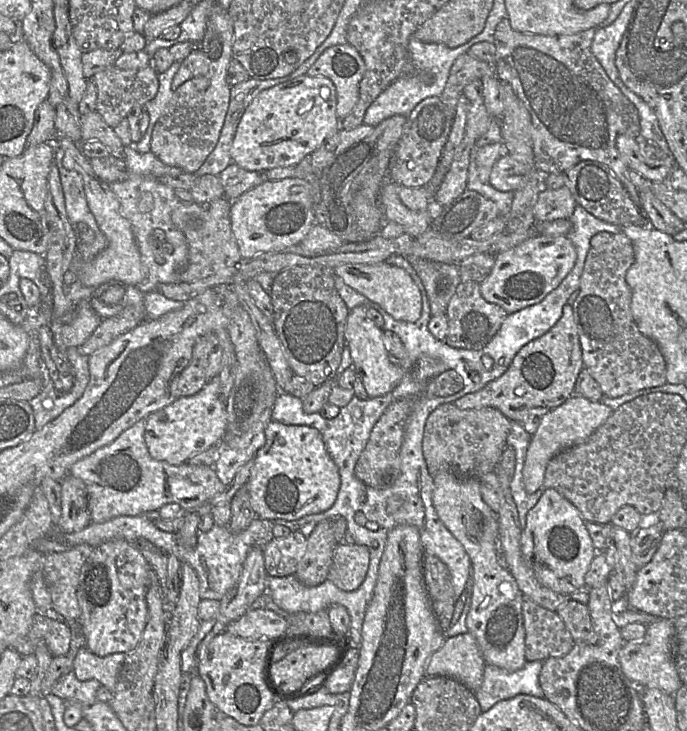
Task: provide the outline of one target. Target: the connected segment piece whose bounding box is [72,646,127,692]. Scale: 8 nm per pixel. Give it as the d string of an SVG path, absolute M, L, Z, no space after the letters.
M84 646L78 650L73 660L72 671L78 680L96 679L113 692L126 654L113 653L99 657Z

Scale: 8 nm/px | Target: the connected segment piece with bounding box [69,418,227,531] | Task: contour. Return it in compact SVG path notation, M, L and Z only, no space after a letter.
M142 418L112 443L80 459L69 469L69 474L83 480L87 487L91 522L104 523L118 516L140 516L174 503L186 513L199 515L198 530L211 529L214 520L209 500L223 493L227 486L219 480L213 467L187 462L176 466L153 459L145 444L144 432L145 418Z

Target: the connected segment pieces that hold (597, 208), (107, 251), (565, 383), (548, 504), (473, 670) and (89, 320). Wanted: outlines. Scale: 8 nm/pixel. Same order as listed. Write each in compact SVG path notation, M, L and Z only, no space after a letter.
M582 161L565 174L567 186L576 203L596 218L620 227L648 225L648 220L638 203L632 200L624 185L607 165L597 161Z
M57 135L53 137L52 141L55 147L58 147L65 152L64 158L62 160L62 167L68 170L75 170L82 176L83 187L84 187L88 207L91 213L94 215L94 218L96 220L96 223L99 229L107 238L106 247L93 259L86 262L84 262L79 257L77 257L77 248L76 248L76 255L74 256L74 259L71 262L71 266L69 270L73 271L77 275L78 280L87 287L97 288L100 285L103 285L109 282L120 282L126 286L137 286L139 283L141 283L144 280L146 276L146 269L141 263L140 251L136 243L136 240L134 238L134 235L131 229L131 224L119 212L120 203L117 196L115 195L114 192L111 191L108 183L101 181L95 175L90 165L89 159L87 159L85 155L80 152L80 150L78 149L77 143L74 143L72 140L64 136L57 136Z
M566 304L558 322L544 335L524 345L506 372L477 392L454 402L461 410L494 407L511 421L522 423L531 408L556 408L573 394L577 378L584 368L582 349L573 307Z
M543 490L536 505L529 510L521 536L521 551L538 581L554 592L571 595L585 586L585 574L595 557L585 520L579 510L558 491Z
M467 632L454 637L447 637L442 647L432 654L427 662L425 677L447 676L452 677L469 690L475 692L483 682L483 673L486 662L482 656L475 637Z
M80 301L70 322L51 323L53 339L58 350L62 352L73 346L80 347L93 334L101 320L88 301Z

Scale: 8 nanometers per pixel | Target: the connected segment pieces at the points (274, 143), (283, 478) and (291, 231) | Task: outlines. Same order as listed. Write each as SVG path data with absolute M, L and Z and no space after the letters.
M303 74L265 89L252 99L236 128L231 160L249 171L294 166L339 130L334 84L324 76Z
M270 420L265 427L265 444L256 452L250 477L246 482L250 504L257 518L289 521L330 509L340 488L339 469L327 452L321 433L306 425L287 425Z
M286 178L282 180L266 180L260 185L246 191L231 201L230 224L237 243L240 256L251 258L258 253L271 250L282 250L298 245L313 225L314 182L303 178Z

